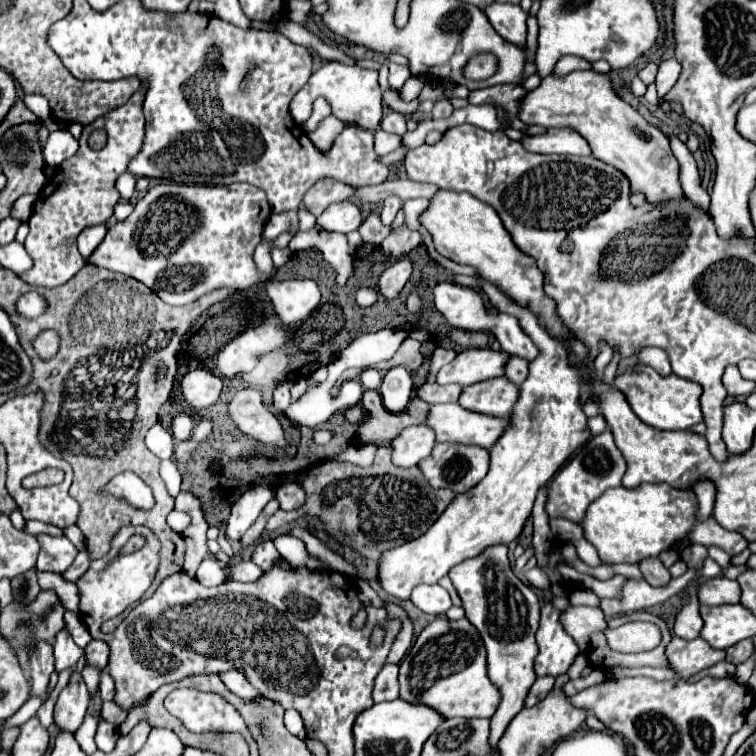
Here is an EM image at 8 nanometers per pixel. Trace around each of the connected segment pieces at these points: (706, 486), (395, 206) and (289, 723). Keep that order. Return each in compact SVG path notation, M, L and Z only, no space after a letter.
M699 478L693 486L693 492L697 494L699 500L699 512L697 516L701 520L705 520L707 516L711 516L713 506L715 506L715 496L717 496L717 488L713 486L713 482L709 482L707 478Z
M389 196L389 198L383 200L383 208L381 208L381 220L383 220L383 224L391 224L395 220L397 210L401 208L401 204L403 202L397 196Z
M285 710L285 726L291 734L299 734L303 730L303 720L297 710Z

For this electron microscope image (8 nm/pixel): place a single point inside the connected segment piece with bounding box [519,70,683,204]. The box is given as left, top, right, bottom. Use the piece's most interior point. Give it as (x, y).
(585, 101)

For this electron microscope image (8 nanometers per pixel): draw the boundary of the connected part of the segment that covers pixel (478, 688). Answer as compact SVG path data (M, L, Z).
M447 618L433 620L417 636L415 646L405 654L399 668L401 698L431 706L445 718L491 718L497 702L501 702L501 692L489 682L483 640L467 618L457 622Z

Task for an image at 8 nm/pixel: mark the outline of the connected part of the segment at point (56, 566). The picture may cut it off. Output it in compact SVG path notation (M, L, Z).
M37 536L41 542L41 554L37 558L37 568L45 572L63 574L77 556L77 548L67 538L53 538L53 536Z

